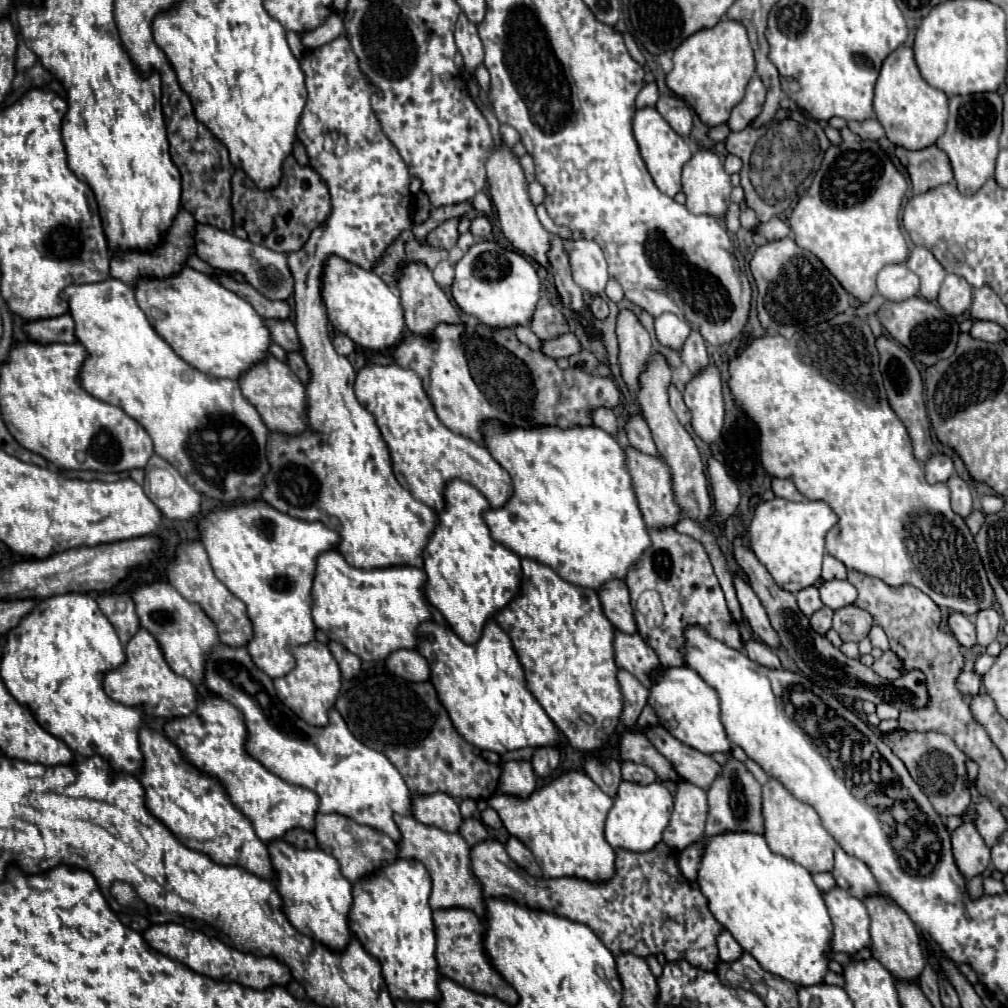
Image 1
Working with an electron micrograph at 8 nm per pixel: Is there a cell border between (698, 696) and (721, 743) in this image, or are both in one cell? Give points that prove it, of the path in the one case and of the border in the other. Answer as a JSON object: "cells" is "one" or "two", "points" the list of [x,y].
{"cells":"one","points":[[713,736]]}

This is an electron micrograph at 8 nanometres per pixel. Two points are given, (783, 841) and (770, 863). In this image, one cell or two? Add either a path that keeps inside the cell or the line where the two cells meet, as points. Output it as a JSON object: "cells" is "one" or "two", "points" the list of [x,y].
{"cells":"two","points":[[764,835],[769,848],[775,854],[785,856],[785,858],[792,860],[795,864],[803,866],[812,875]]}

